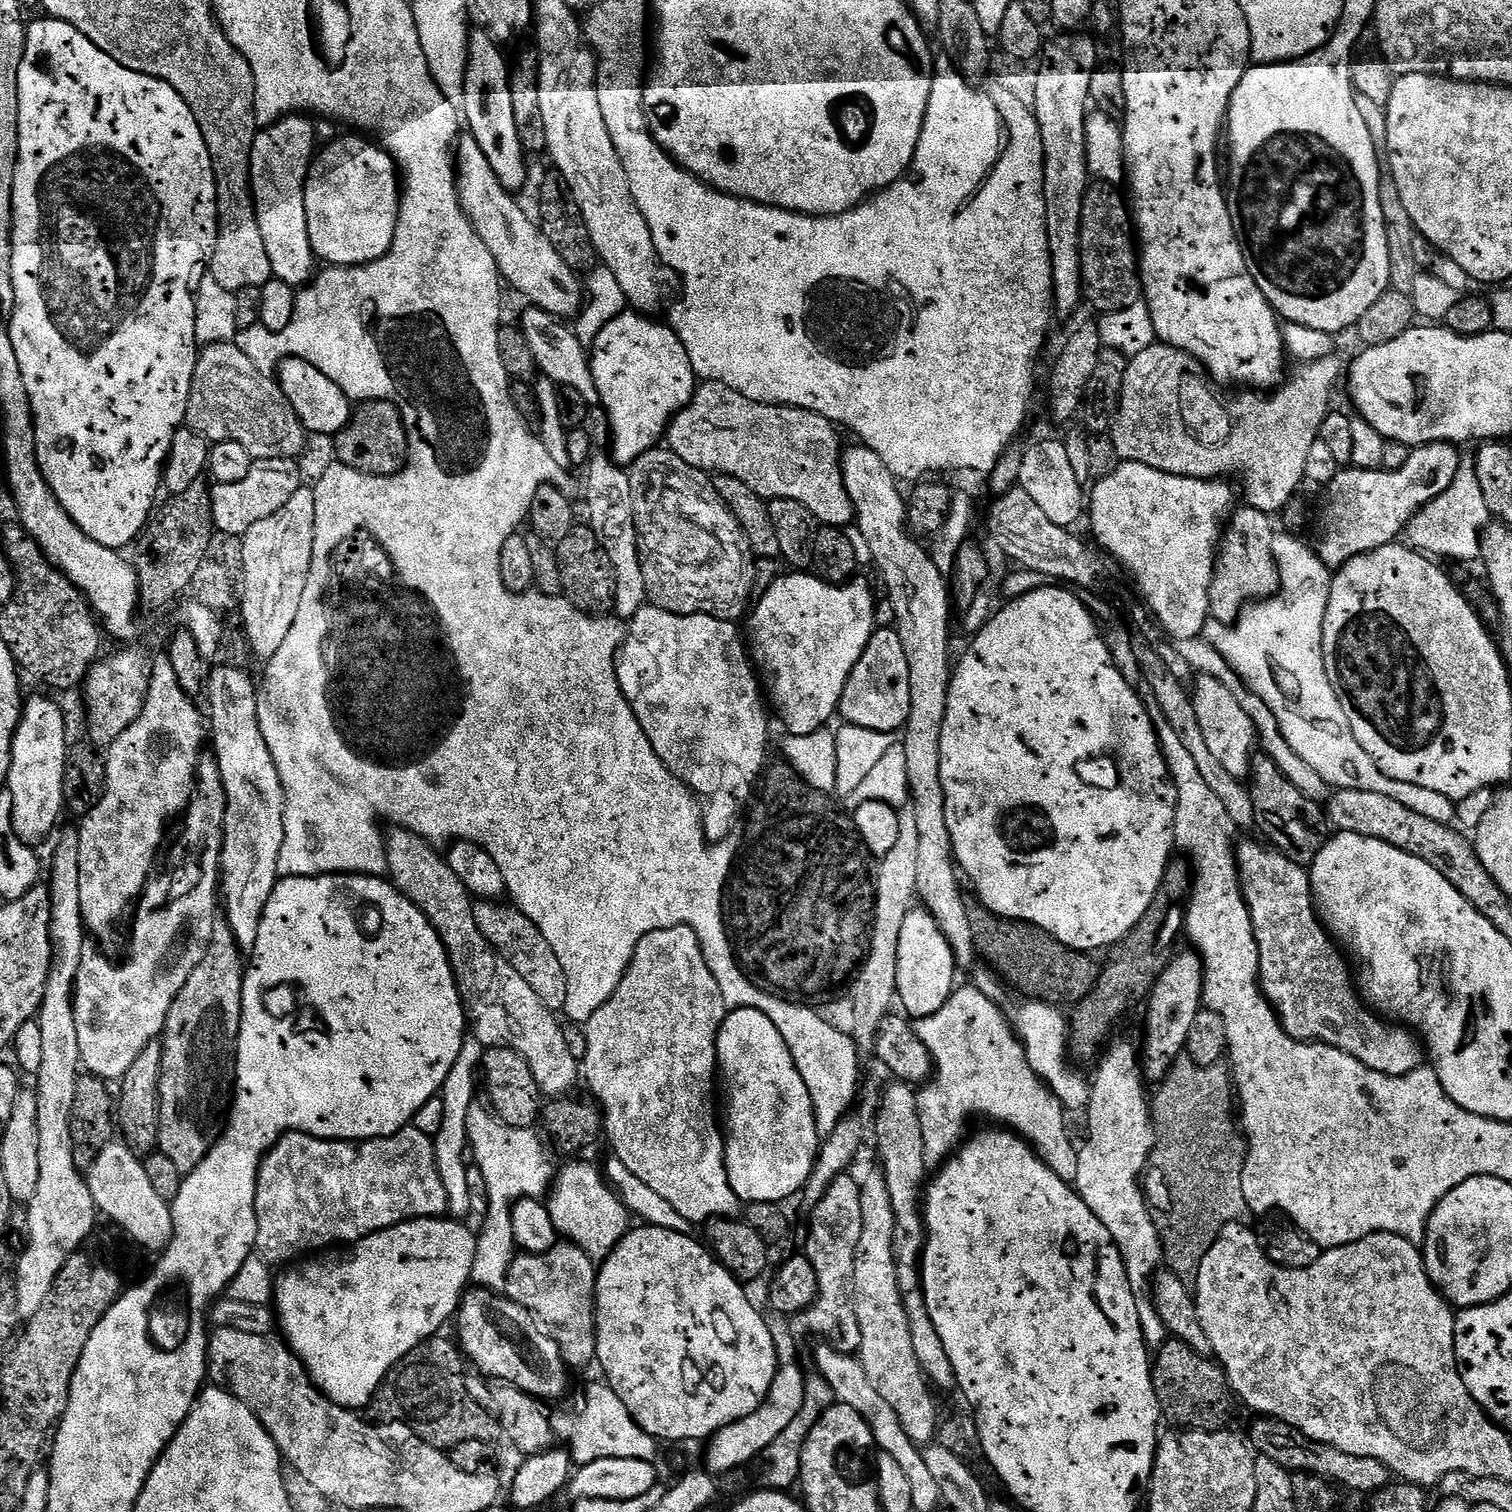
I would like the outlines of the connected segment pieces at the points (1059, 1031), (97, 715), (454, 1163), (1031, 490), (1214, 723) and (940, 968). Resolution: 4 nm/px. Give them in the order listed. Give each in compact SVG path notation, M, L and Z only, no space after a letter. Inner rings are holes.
M1024 1002L1024 1005L1016 1012L1016 1017L1011 1017L1010 1023L1024 1046L1030 1066L1036 1075L1044 1081L1065 1109L1080 1108L1087 1109L1088 1094L1090 1091L1089 1077L1084 1077L1079 1067L1070 1059L1068 1051L1068 1037L1070 1024L1059 1007L1039 1002Z
M116 652L113 656L106 656L92 665L82 685L84 706L88 712L88 739L96 746L112 744L134 723L144 705L148 680L152 676L149 657L140 652Z
M465 1039L462 1050L458 1054L458 1062L454 1062L454 1070L450 1070L450 1074L446 1078L442 1089L444 1105L446 1106L446 1119L442 1122L442 1130L438 1130L438 1134L434 1138L436 1145L436 1165L442 1178L442 1184L446 1186L448 1212L461 1222L467 1221L469 1219L467 1216L472 1212L472 1180L468 1177L468 1164L470 1168L468 1155L470 1149L468 1147L468 1135L466 1134L466 1114L470 1114L470 1106L477 1103L478 1100L478 1096L476 1096L476 1084L478 1088L478 1077L482 1072L485 1051L484 1045L479 1044L476 1039Z
M1044 440L1036 444L1023 455L1020 466L1019 483L1022 491L1030 494L1038 507L1054 522L1054 526L1071 529L1072 524L1080 520L1080 515L1086 512L1086 488L1078 482L1078 474L1074 474L1074 466L1070 464L1070 454L1066 452L1064 440Z
M1197 675L1196 685L1191 685L1192 705L1198 714L1198 726L1202 726L1202 734L1206 734L1206 746L1210 746L1210 754L1218 758L1218 762L1234 778L1243 781L1249 775L1250 765L1257 747L1256 727L1250 722L1250 714L1238 706L1238 698L1218 682L1218 678Z
M916 906L908 912L902 922L898 940L898 978L896 979L897 999L903 1004L903 1011L913 1019L924 1019L937 1013L952 995L956 982L954 970L958 965L946 942L936 919L928 910Z

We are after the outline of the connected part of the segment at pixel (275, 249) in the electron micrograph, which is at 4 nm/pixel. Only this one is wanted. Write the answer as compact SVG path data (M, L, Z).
M297 114L261 127L252 147L252 197L258 214L258 230L262 230L273 277L295 290L303 289L313 279L318 264L306 230L304 187L308 167L318 148L316 128L308 120L311 119L307 115Z

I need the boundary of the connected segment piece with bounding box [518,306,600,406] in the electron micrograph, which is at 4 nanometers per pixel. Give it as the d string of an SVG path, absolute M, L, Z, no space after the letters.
M533 306L526 308L524 317L518 321L518 327L526 334L526 342L530 342L530 351L534 354L537 369L559 387L574 387L589 406L599 405L600 395L598 386L594 382L590 356L575 331L563 319L557 319L540 308Z

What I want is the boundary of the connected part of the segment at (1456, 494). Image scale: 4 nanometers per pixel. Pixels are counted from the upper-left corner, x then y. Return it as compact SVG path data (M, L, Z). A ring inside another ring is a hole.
M1464 462L1461 463L1452 485L1425 508L1420 509L1416 517L1409 522L1406 540L1417 552L1432 558L1449 556L1452 560L1479 561L1482 556L1480 542L1489 523L1488 503L1480 489L1476 469L1471 463Z

